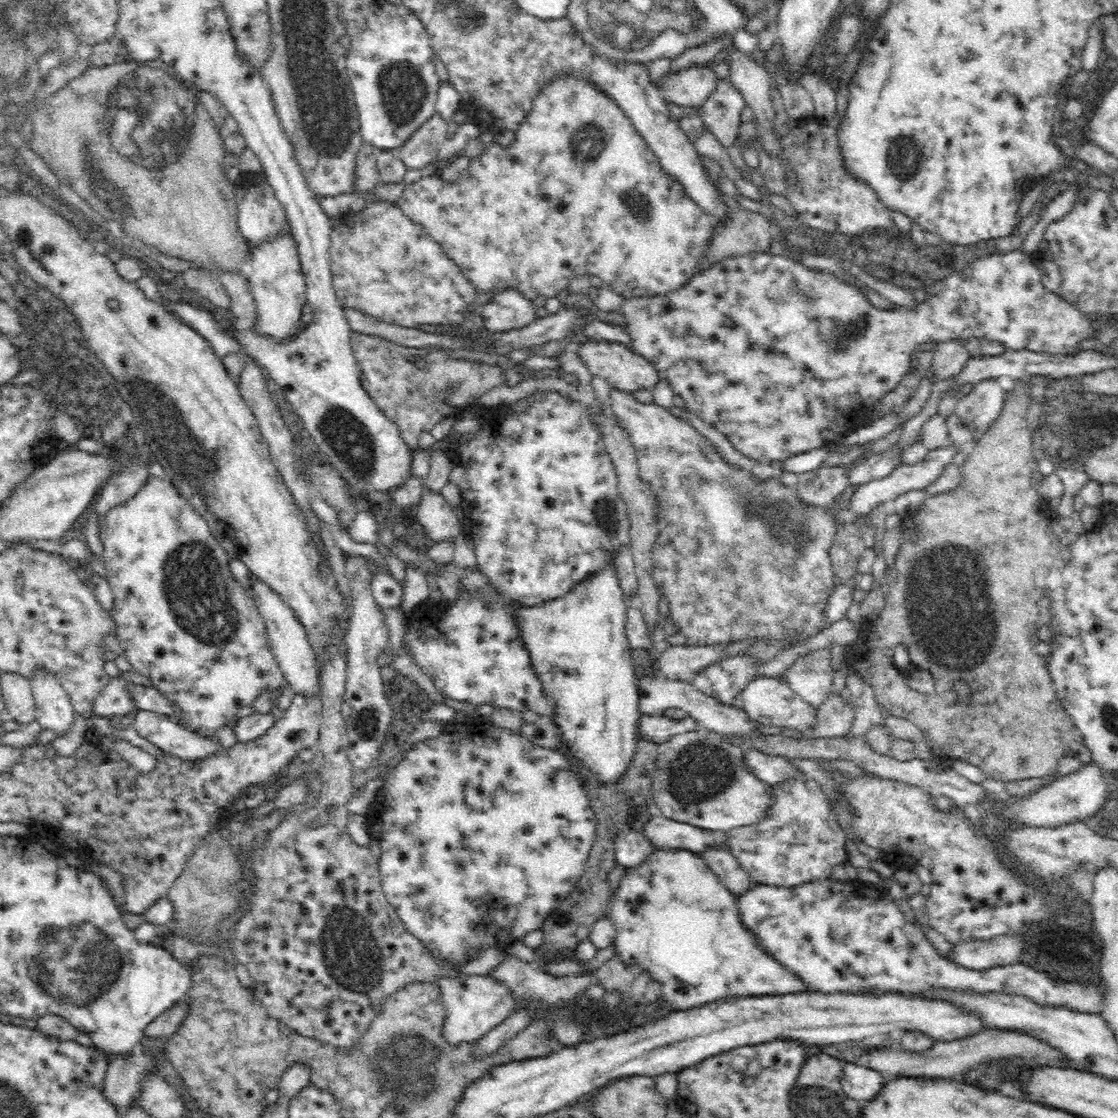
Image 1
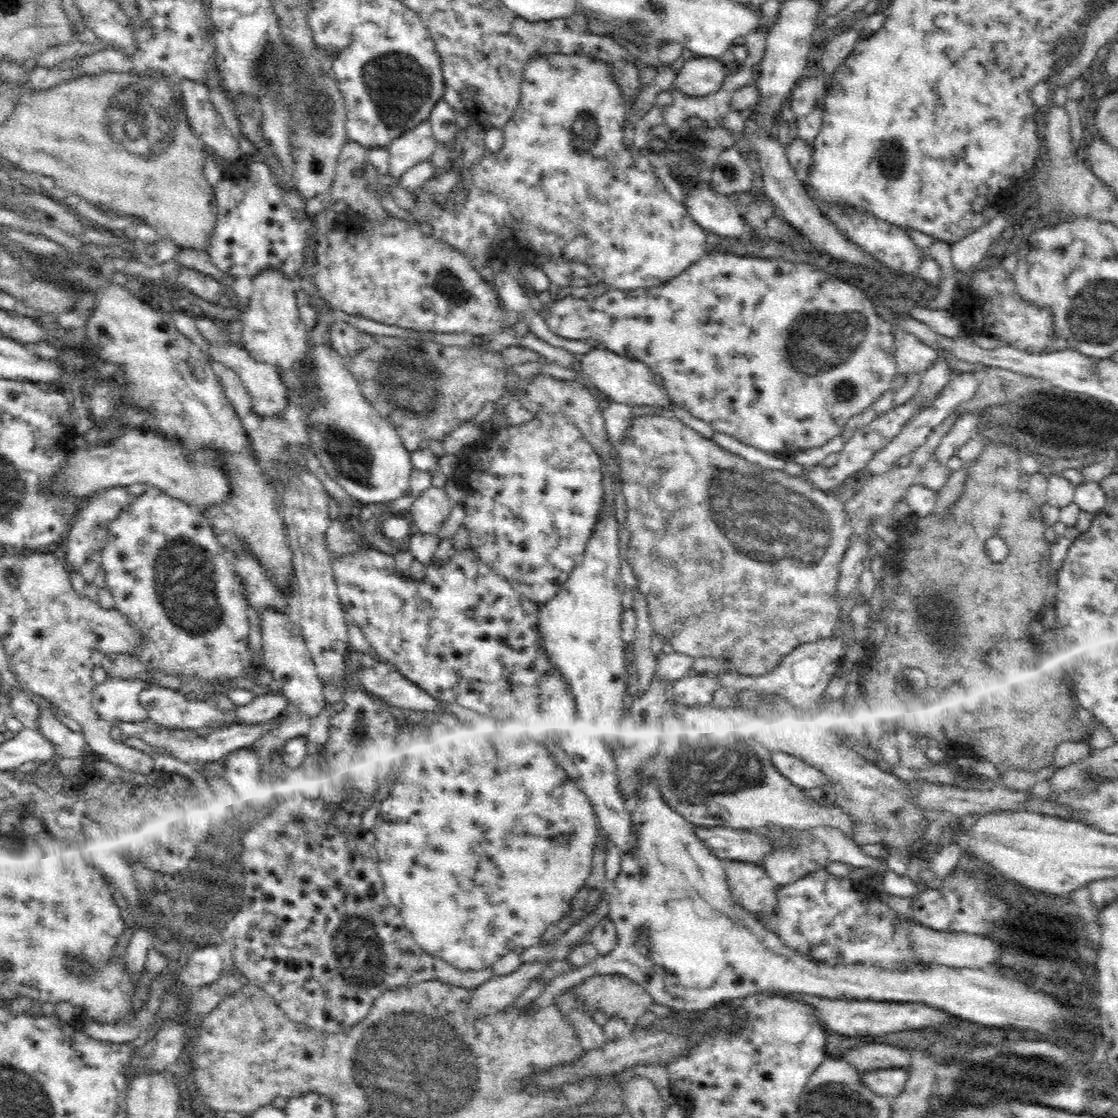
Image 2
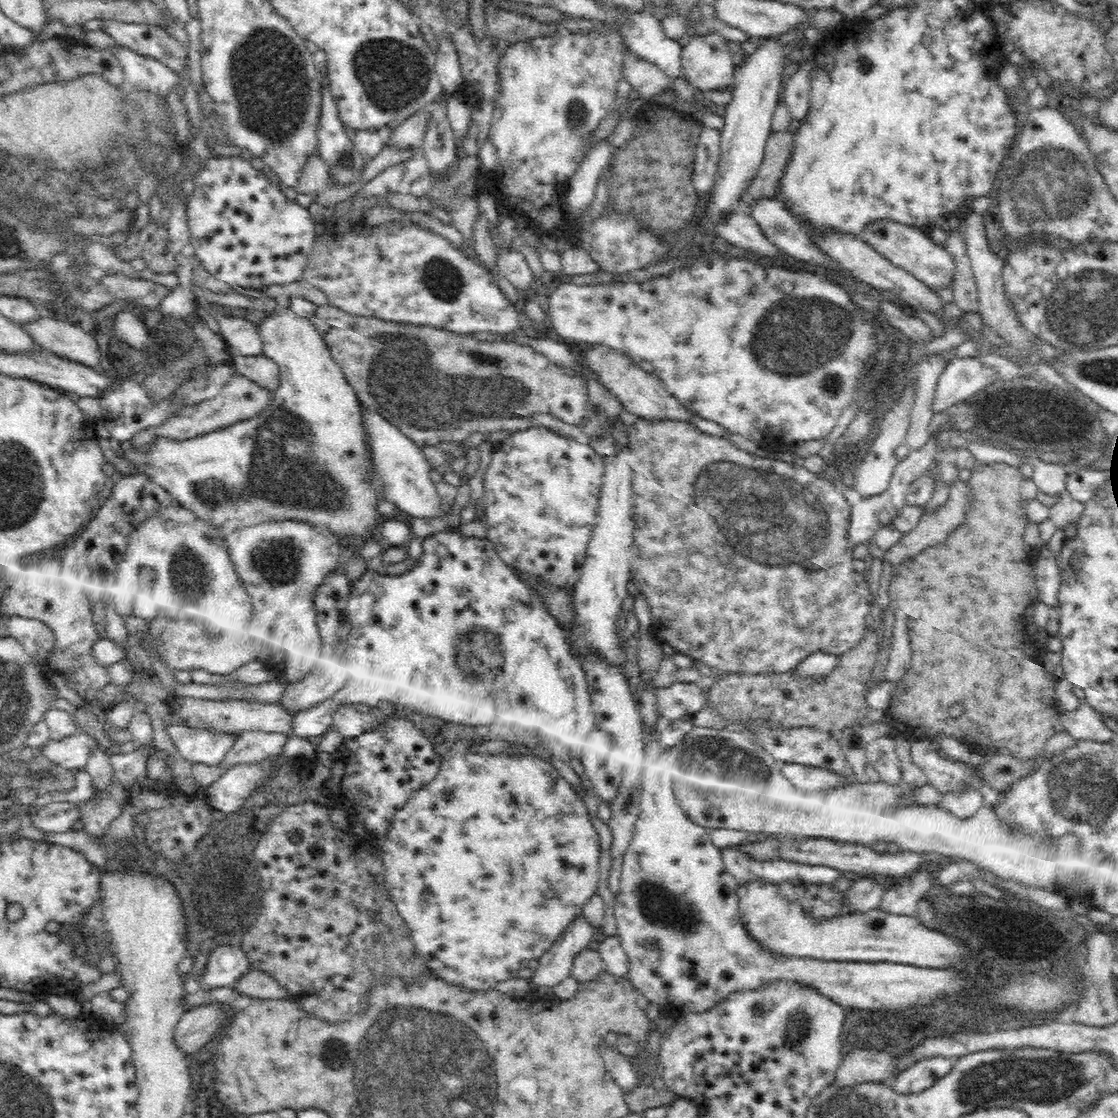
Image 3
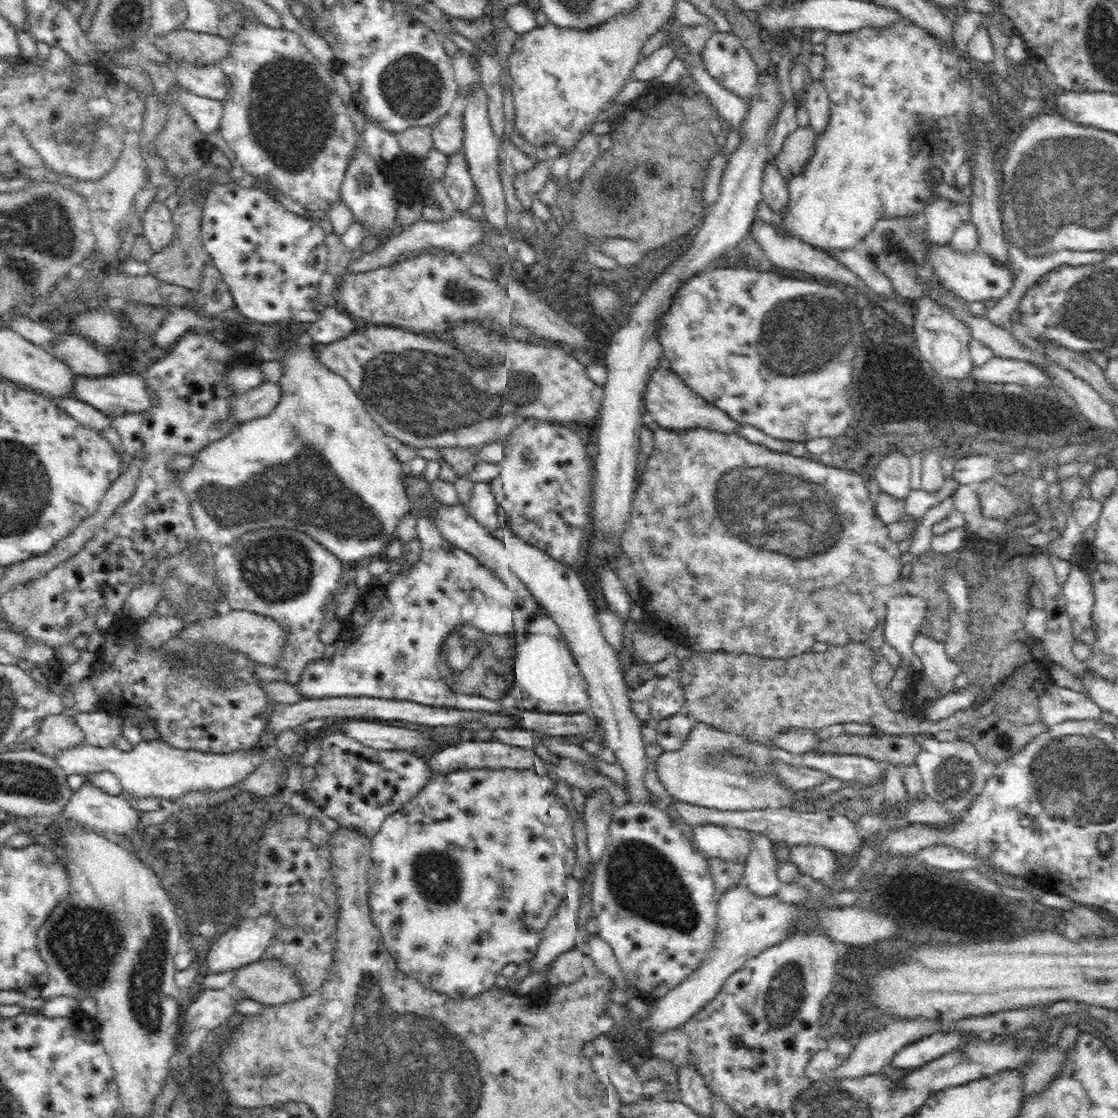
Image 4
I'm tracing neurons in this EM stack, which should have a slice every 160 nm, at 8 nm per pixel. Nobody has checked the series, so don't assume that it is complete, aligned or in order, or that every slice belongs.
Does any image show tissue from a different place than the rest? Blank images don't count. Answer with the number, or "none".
none

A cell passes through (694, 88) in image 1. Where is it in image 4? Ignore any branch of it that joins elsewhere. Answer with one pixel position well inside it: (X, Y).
(726, 58)

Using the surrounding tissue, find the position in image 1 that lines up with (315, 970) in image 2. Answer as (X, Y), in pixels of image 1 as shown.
(308, 971)

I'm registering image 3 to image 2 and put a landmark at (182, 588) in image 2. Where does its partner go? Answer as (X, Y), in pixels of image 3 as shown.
(190, 590)

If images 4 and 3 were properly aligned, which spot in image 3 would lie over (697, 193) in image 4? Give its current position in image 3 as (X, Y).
(681, 197)

